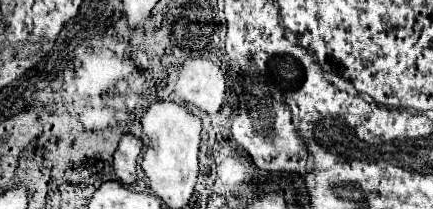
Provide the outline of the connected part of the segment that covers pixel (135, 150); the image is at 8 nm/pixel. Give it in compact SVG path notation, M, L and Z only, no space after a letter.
M125 133L119 141L119 147L115 151L115 161L113 161L113 169L117 173L117 177L121 179L121 183L131 185L137 179L137 157L143 149L143 141L131 133Z

